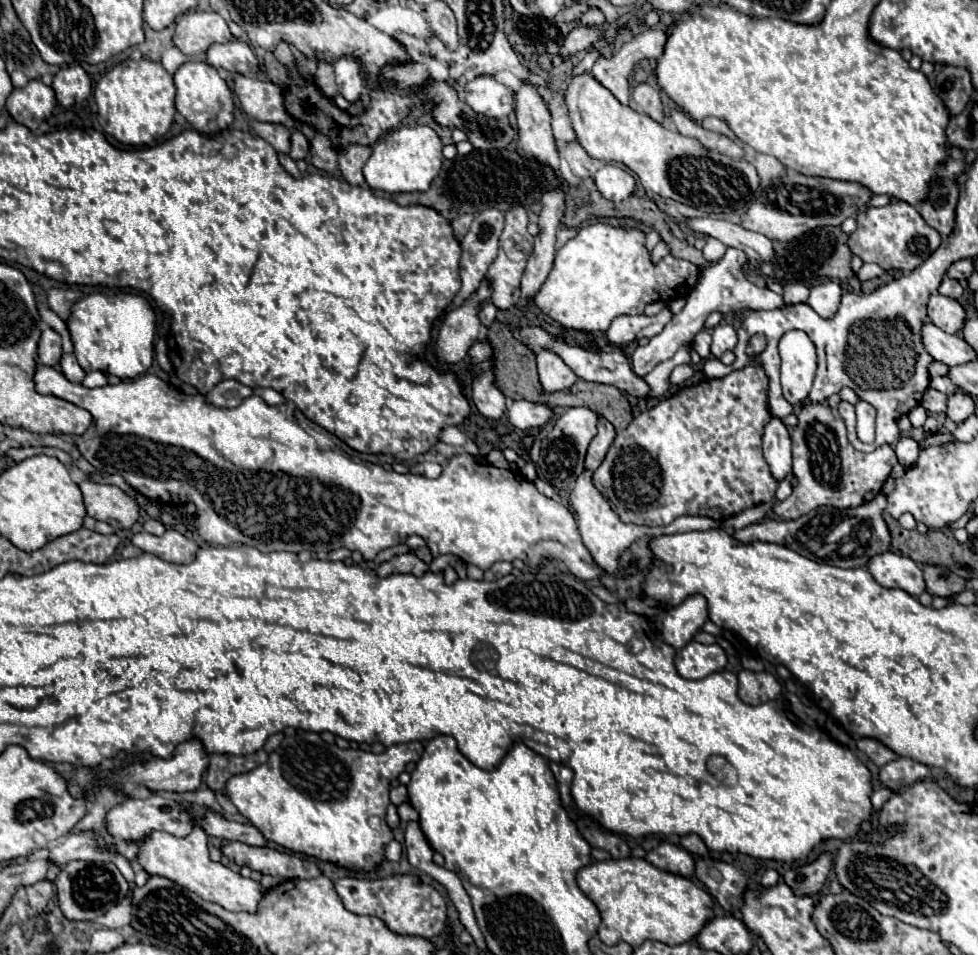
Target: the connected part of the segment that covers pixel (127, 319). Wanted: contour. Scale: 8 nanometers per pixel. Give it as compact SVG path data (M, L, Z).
M91 293L73 305L67 327L75 345L75 357L87 373L107 371L119 379L133 379L151 367L155 313L141 295Z

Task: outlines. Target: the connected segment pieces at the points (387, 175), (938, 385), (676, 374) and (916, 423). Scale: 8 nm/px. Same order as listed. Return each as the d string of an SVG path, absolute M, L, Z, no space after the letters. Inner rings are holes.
M399 127L387 135L383 135L375 145L369 161L363 167L363 175L367 183L375 189L381 189L385 193L405 193L405 191L425 191L429 189L433 177L437 177L443 155L441 155L443 143L439 135L427 127Z
M947 376L931 378L929 387L939 390L948 396L955 393L958 389L958 387Z
M677 365L675 369L673 369L673 373L671 373L671 383L673 385L681 385L683 381L687 381L689 377L693 377L697 371L695 371L695 367L691 367L691 365Z
M917 405L917 407L913 407L913 409L909 411L909 421L911 421L913 427L917 427L917 429L923 427L925 419L927 419L927 411L925 411L921 405Z

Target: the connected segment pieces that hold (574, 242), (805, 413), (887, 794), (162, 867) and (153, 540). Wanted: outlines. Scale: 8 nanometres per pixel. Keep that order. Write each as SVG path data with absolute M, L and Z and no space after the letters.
M601 221L581 227L577 237L569 239L557 251L555 265L553 265L547 281L541 285L537 295L531 297L533 305L567 329L605 333L615 317L639 315L639 313L643 313L645 305L649 305L653 301L661 301L661 299L665 301L665 289L669 289L671 297L685 297L699 279L699 267L685 259L675 259L671 255L661 259L659 265L653 265L649 259L649 251L645 249L643 243L645 243L645 235L635 229L611 227Z
M807 403L799 411L799 425L793 429L791 435L793 441L793 475L799 479L799 485L793 489L793 493L781 501L775 507L775 513L783 519L797 519L817 507L829 505L835 509L849 509L849 507L859 507L867 501L871 501L887 481L891 467L897 463L897 455L891 445L881 445L873 453L861 453L857 451L849 441L847 441L847 431L845 423L839 415L837 409L831 409L827 403Z
M881 787L875 790L871 796L871 803L873 806L873 814L878 813L881 810L883 805L891 797L892 791L890 789Z
M199 825L193 827L193 831L181 839L165 831L151 831L151 835L143 841L127 841L123 857L131 863L141 865L149 875L167 877L179 883L181 887L187 887L189 891L197 893L205 901L225 907L227 911L253 911L261 901L261 893L265 893L265 889L257 881L245 879L229 867L209 859L207 835Z
M175 529L165 531L161 537L155 537L151 533L135 533L131 537L131 543L135 547L139 547L145 553L151 553L163 561L171 561L171 563L189 563L193 561L199 545L193 539L187 539L185 535L181 535Z

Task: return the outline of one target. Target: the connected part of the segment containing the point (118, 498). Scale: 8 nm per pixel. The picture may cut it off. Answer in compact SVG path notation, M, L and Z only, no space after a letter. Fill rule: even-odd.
M89 479L79 483L87 515L109 523L113 529L129 529L139 517L139 505L113 485L99 485Z

